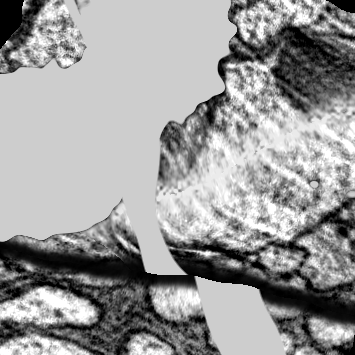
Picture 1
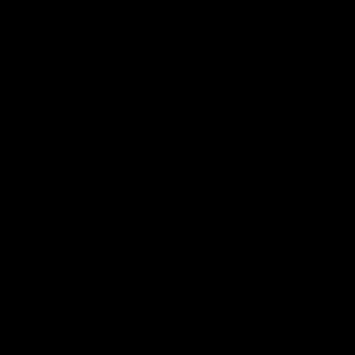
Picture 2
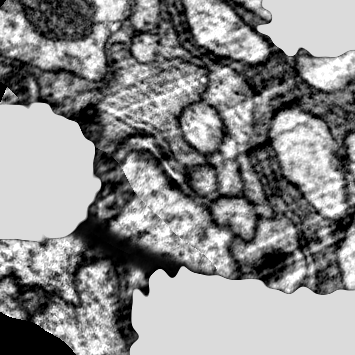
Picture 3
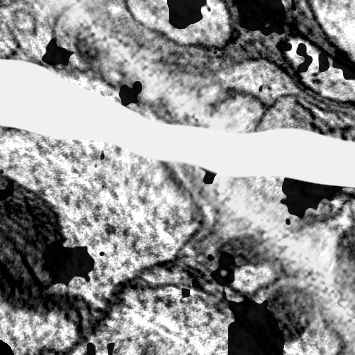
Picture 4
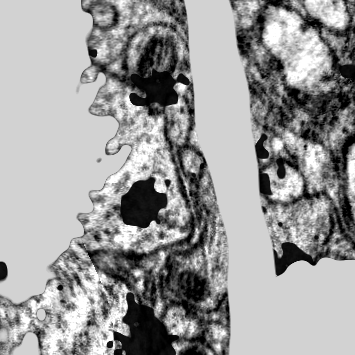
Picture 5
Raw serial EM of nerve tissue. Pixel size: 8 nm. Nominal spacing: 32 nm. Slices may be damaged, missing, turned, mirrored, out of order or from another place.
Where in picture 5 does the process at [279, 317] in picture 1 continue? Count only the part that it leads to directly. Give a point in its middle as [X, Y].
[325, 2]

